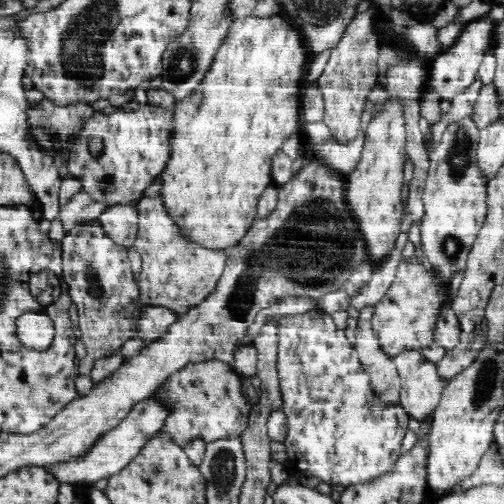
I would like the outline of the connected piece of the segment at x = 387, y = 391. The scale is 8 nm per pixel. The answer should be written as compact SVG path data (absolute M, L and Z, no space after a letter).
M360 318L355 329L355 347L360 353L365 370L371 376L372 386L388 402L399 402L401 376L394 356L387 353L374 330L371 319Z

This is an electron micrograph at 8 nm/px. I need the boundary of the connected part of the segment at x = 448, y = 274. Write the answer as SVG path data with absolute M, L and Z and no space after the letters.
M473 115L452 122L446 126L429 160L421 241L433 268L448 281L457 271L464 272L467 256L487 216L489 180L478 161L480 137L481 128Z

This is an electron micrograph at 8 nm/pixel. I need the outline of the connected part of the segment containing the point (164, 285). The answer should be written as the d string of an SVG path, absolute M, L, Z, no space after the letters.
M160 193L155 198L143 197L137 203L140 208L140 229L133 245L142 259L139 299L144 306L160 304L181 315L214 291L226 266L229 249L210 248L192 240L178 221L171 221L168 206Z

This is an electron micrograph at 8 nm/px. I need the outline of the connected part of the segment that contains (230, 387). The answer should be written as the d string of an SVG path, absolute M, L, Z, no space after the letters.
M241 346L234 354L233 365L224 361L187 364L158 387L154 393L175 404L166 426L162 429L170 434L169 444L184 446L186 440L196 435L202 435L206 442L242 435L247 428L249 410L253 404L244 398L241 378L255 374L257 354L258 349L255 346Z

